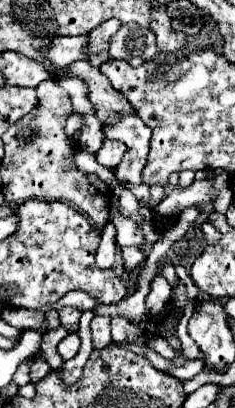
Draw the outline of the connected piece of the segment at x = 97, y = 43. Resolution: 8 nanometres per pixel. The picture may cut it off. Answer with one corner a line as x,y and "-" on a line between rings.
108,19
104,21
100,27
96,27
94,31
90,31
90,51
88,51
88,61
96,67
100,67
102,63
106,63
110,59
108,55
108,43
110,37
120,29
120,21
118,19

